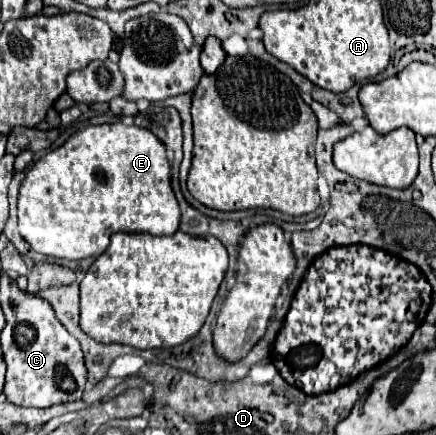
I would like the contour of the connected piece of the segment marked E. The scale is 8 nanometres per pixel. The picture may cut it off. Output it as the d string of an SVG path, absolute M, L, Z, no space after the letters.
M100 124L74 132L60 148L40 158L26 174L18 196L18 230L32 250L66 260L100 256L114 232L172 236L180 226L180 208L170 184L170 162L164 144L140 126Z

